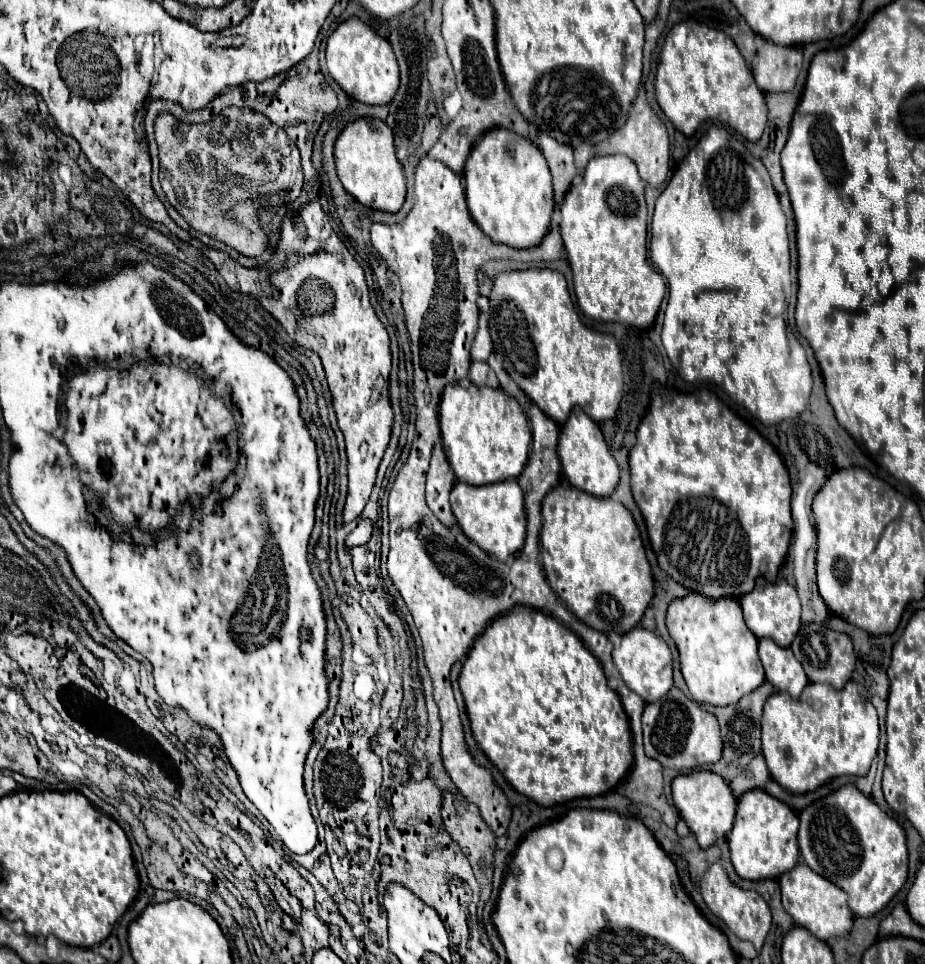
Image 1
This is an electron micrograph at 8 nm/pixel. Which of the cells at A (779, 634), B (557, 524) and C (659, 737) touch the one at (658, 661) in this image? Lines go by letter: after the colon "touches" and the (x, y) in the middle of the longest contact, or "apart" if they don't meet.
A: apart
B: touches (630, 629)
C: touches (660, 697)

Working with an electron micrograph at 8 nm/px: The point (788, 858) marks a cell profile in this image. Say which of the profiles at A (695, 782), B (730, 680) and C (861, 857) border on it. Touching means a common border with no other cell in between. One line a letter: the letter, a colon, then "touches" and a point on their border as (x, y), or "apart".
A: touches (734, 818)
B: apart
C: touches (797, 838)

